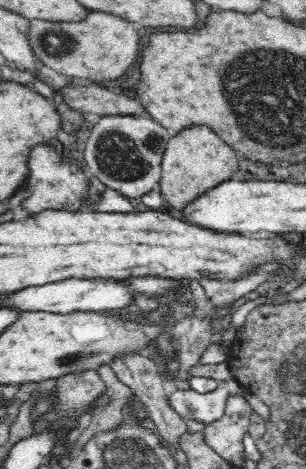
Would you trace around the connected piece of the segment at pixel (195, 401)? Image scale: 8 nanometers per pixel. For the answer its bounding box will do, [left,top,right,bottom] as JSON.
[167,378,247,424]

